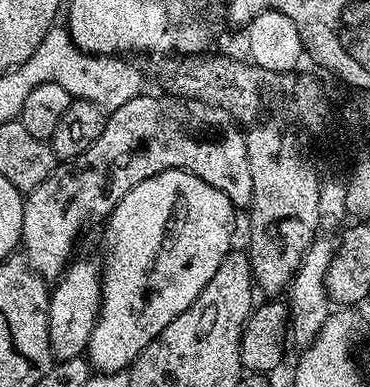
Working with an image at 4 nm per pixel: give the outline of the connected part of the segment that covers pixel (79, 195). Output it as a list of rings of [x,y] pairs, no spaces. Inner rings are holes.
[[[173,94],[148,95],[130,98],[130,102],[118,106],[118,110],[107,113],[104,133],[98,142],[78,158],[57,163],[50,178],[27,193],[20,235],[22,256],[28,267],[45,282],[55,282],[64,275],[66,265],[73,259],[72,247],[84,223],[99,208],[111,209],[114,202],[138,186],[138,182],[159,172],[182,168],[225,192],[237,209],[247,209],[251,205],[254,182],[250,178],[250,158],[246,158],[248,142],[245,133],[239,127],[231,126],[213,140],[195,140],[188,136],[192,131],[226,127],[230,124],[227,113],[206,102],[181,99]],[[148,136],[160,136],[160,144]]]

